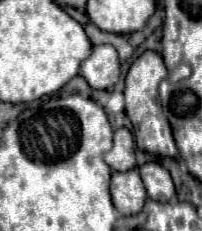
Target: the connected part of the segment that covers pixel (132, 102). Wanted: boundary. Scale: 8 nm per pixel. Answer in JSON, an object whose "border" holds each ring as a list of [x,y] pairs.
{"border":[[[145,51],[129,69],[127,79],[125,79],[125,113],[133,123],[133,133],[135,133],[135,143],[141,151],[159,155],[159,157],[179,157],[179,151],[175,147],[169,121],[165,121],[165,115],[161,113],[161,101],[159,101],[159,83],[161,79],[167,77],[167,67],[161,59],[159,53],[155,51]]]}

